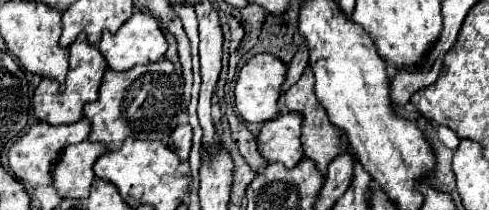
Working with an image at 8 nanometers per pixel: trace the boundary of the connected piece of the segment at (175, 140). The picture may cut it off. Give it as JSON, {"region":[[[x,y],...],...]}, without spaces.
{"region":[[[179,125],[169,137],[169,147],[179,155],[181,161],[187,161],[191,149],[191,125]]]}

